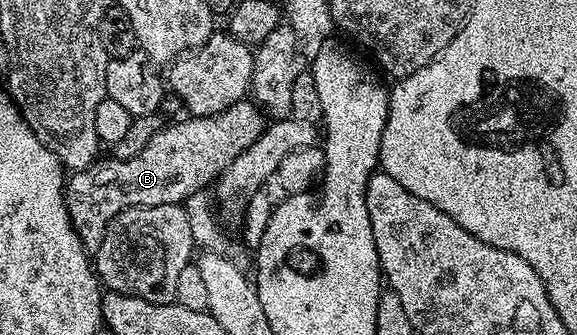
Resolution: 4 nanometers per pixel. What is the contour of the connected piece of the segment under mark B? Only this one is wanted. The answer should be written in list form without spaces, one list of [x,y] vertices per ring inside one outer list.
[[[248,97],[218,114],[191,116],[185,120],[162,127],[132,158],[100,159],[69,176],[65,184],[67,211],[73,231],[83,241],[86,251],[95,253],[99,249],[109,222],[123,209],[185,204],[248,149],[268,124],[263,110]]]

